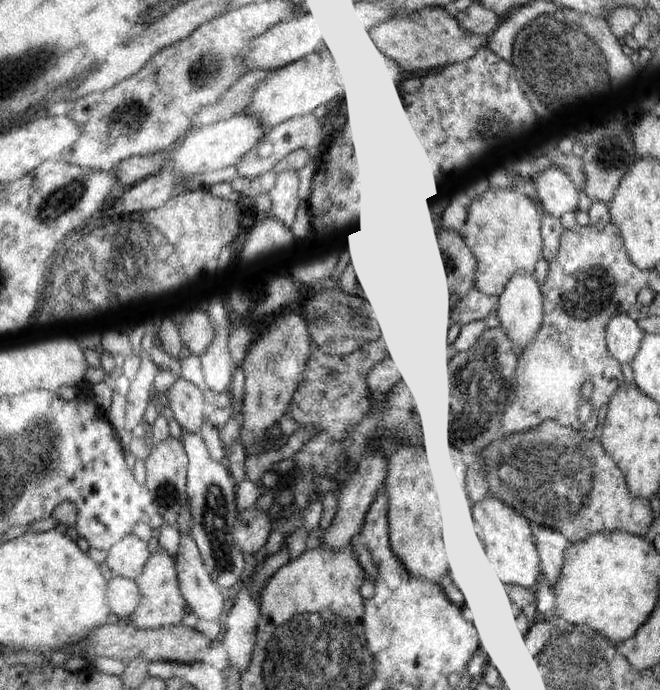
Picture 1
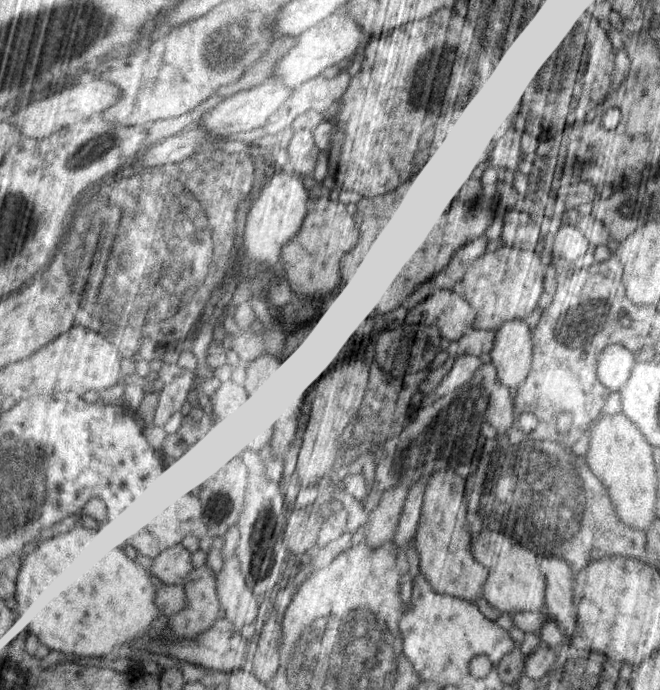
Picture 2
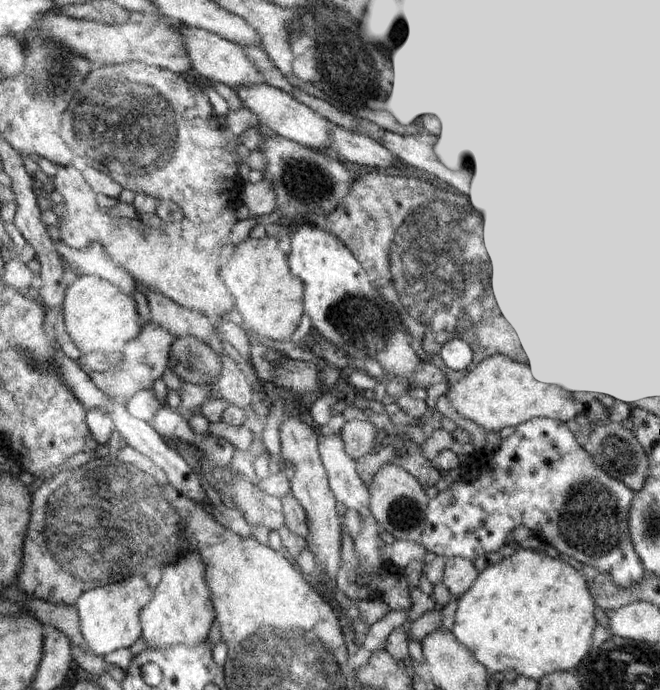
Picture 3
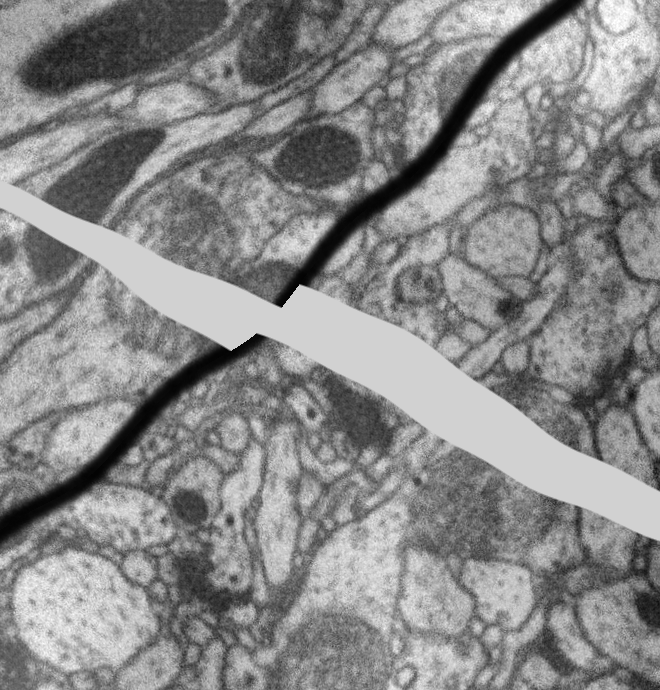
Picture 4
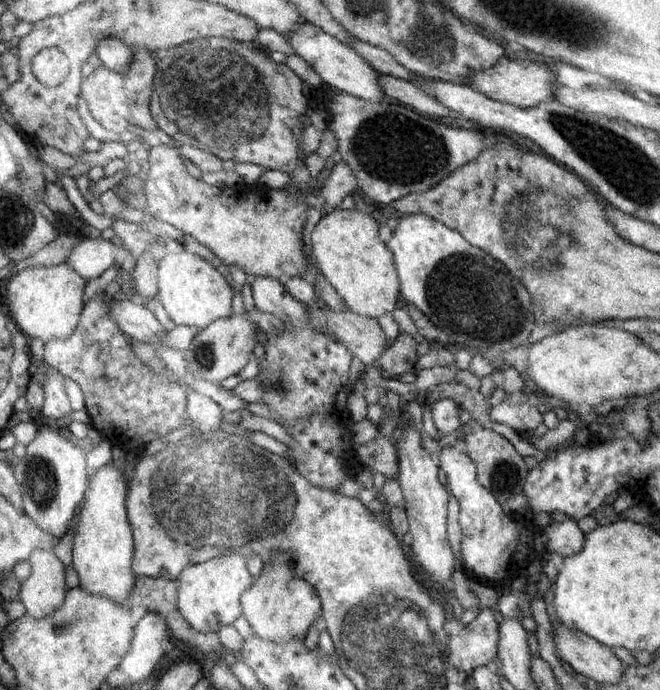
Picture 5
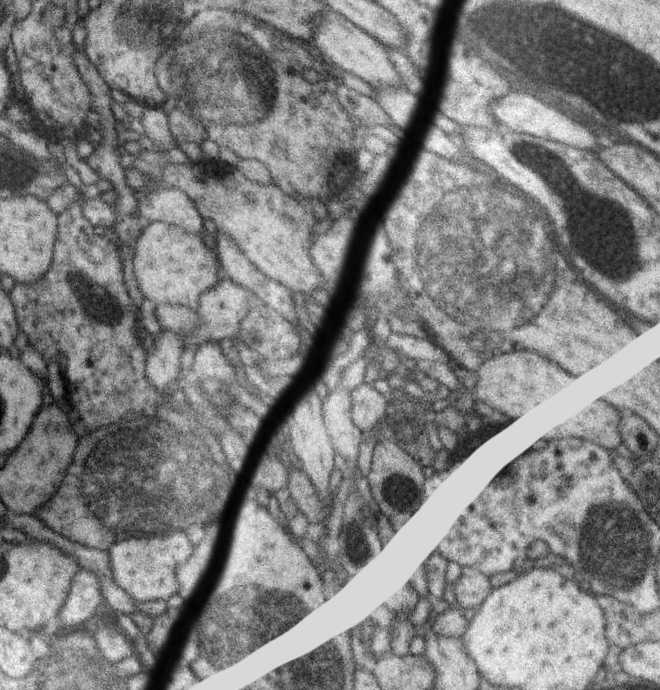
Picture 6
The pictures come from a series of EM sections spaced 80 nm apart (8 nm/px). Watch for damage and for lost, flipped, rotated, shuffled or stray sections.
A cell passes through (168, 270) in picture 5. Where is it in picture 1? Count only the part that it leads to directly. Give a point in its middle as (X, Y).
(504, 231)

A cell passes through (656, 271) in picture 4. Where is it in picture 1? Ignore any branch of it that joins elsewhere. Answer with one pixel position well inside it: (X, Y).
(649, 214)

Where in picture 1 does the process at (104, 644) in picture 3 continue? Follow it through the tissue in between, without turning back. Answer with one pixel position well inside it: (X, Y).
(507, 552)

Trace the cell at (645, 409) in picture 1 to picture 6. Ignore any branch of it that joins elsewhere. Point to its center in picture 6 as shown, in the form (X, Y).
(32, 475)

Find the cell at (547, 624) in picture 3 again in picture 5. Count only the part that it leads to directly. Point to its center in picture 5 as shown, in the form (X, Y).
(628, 588)

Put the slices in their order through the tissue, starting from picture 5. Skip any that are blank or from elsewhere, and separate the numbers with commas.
5, 4, 3, 6, 2, 1

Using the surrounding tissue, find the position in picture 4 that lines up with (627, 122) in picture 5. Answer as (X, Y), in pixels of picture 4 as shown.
(75, 152)

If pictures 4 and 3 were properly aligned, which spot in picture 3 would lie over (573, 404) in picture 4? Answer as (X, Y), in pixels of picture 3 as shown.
(46, 479)

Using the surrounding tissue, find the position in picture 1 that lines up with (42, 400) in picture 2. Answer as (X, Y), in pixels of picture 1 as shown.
(16, 402)

